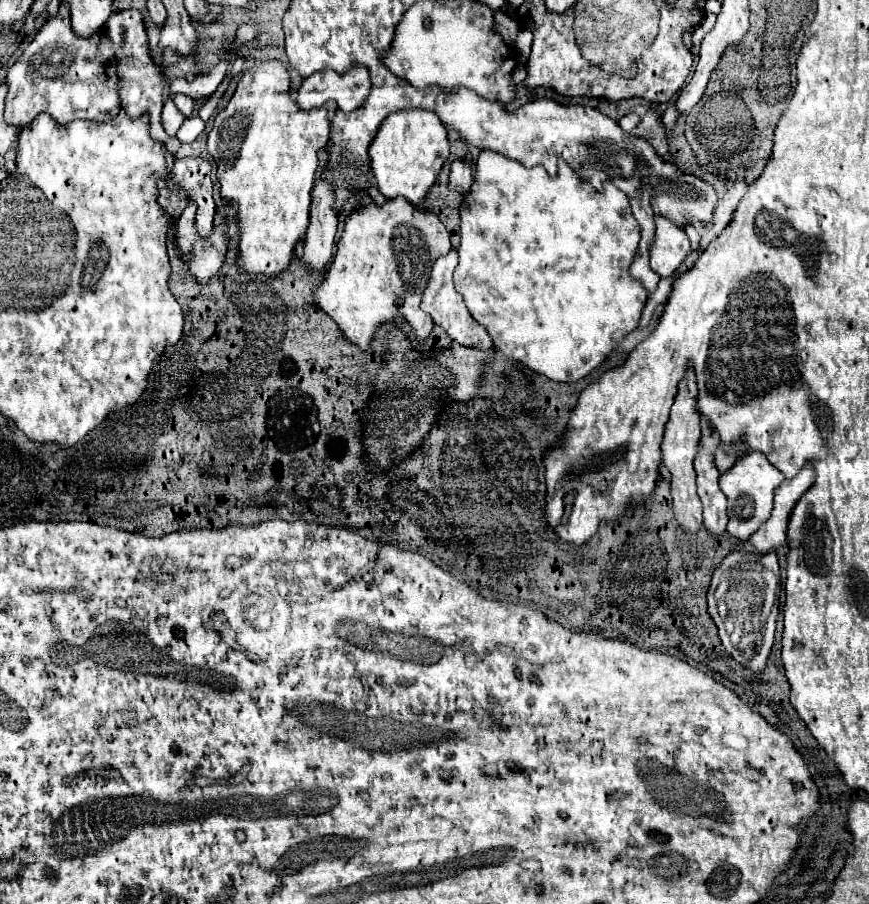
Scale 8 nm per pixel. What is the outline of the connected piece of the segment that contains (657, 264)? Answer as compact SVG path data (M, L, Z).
M655 216L655 224L657 232L651 246L651 268L661 274L677 272L681 262L691 252L691 242L687 234L667 218Z

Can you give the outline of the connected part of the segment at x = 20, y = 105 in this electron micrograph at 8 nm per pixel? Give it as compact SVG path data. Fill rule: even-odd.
M59 6L59 12L53 20L47 20L33 42L25 48L25 52L19 56L19 60L9 68L7 72L7 100L5 100L5 122L15 126L19 132L33 122L41 112L49 114L57 124L67 126L75 118L83 120L95 120L95 122L109 122L119 114L119 98L117 98L117 62L113 54L113 44L107 38L107 34L101 30L89 40L79 40L71 32L71 20L69 20L69 8Z

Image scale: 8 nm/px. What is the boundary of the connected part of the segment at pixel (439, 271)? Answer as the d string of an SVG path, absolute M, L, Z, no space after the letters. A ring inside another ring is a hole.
M453 248L447 256L441 256L437 258L437 262L433 264L433 272L431 272L431 280L425 288L425 294L423 294L423 302L421 302L421 310L425 310L425 314L429 314L433 318L433 324L441 326L447 336L463 346L473 346L473 348L491 348L491 338L487 334L487 330L483 326L479 326L469 310L465 308L463 300L461 300L461 294L455 292L453 288L453 270L457 266L457 248Z

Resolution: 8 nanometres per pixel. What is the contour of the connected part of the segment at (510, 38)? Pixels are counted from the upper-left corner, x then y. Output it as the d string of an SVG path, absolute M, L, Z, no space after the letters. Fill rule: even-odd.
M501 10L495 14L495 32L501 34L503 42L507 42L509 46L515 44L515 38L519 34L519 28L517 28L517 22L509 16L505 16Z

